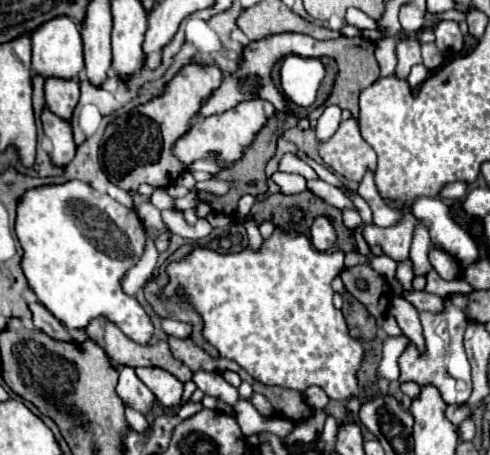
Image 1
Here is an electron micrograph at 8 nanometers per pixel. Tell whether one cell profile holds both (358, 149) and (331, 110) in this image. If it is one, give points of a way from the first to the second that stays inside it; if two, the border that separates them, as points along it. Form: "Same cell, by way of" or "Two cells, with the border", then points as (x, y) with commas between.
Two cells, with the border (319, 142), (327, 141), (328, 139), (330, 139), (330, 137), (338, 130), (340, 121), (342, 120)

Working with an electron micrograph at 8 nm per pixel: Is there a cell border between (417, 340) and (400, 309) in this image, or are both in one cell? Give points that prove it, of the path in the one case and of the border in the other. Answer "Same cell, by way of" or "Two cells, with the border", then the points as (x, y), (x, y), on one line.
Same cell, by way of (405, 326)

